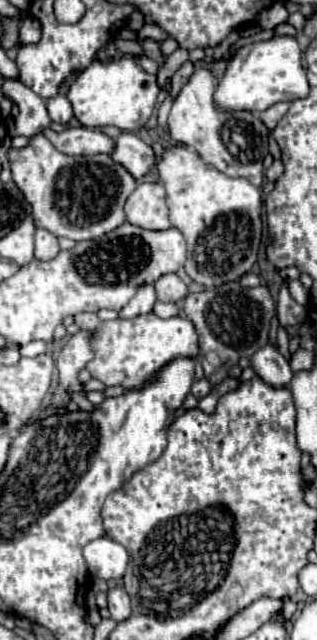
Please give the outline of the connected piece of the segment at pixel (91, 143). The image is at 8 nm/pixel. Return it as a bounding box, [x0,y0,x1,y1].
[41,128,112,156]

